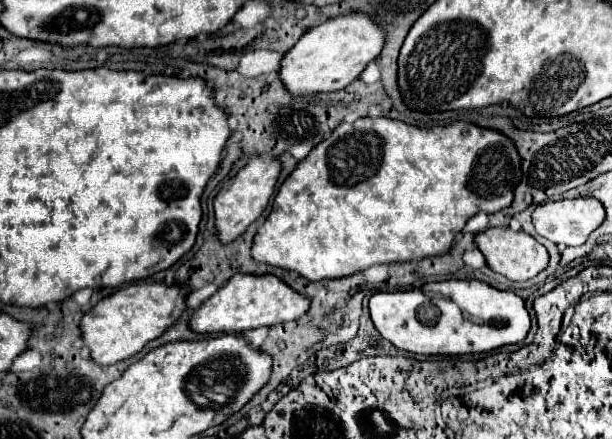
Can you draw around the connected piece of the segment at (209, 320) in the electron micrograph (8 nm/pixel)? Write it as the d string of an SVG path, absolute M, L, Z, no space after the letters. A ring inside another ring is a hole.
M236 273L190 317L190 329L196 333L234 333L256 327L272 327L276 323L300 319L308 311L308 305L308 297L300 295L284 281L278 281L278 277Z

